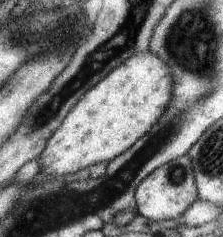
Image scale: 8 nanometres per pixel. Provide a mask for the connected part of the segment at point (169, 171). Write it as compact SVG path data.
M188 154L180 156L148 174L135 189L134 197L137 214L142 214L149 221L179 219L198 199L190 156Z

